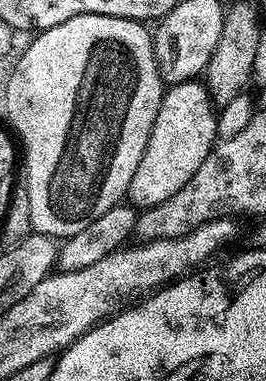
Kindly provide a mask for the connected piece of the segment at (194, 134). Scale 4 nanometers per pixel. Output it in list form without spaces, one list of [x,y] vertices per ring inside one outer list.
[[[198,79],[170,85],[164,91],[145,154],[141,154],[141,162],[137,162],[137,171],[127,187],[126,199],[136,209],[152,208],[173,198],[173,194],[197,174],[201,162],[205,162],[217,143],[216,132],[211,129],[216,115],[211,96]]]

